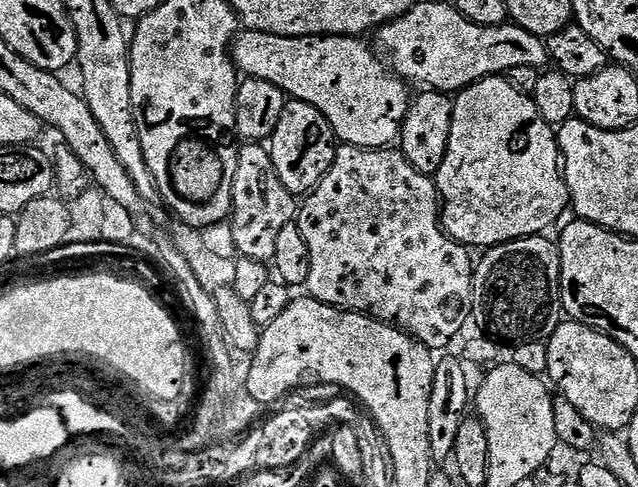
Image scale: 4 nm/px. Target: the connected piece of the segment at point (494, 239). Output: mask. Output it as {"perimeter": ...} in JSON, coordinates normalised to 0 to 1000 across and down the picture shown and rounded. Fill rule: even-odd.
{"perimeter":[[[785,154],[760,158],[715,193],[707,285],[701,294],[694,343],[688,343],[682,370],[694,415],[691,450],[697,474],[730,507],[771,507],[859,480],[859,470],[895,421],[868,259],[845,236],[845,220],[839,220],[831,193],[813,187]]]}

